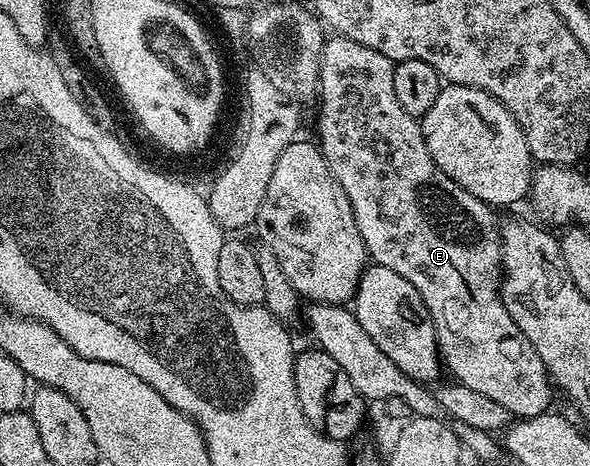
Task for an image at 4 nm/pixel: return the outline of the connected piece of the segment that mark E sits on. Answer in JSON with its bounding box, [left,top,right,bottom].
[316,35,551,419]

